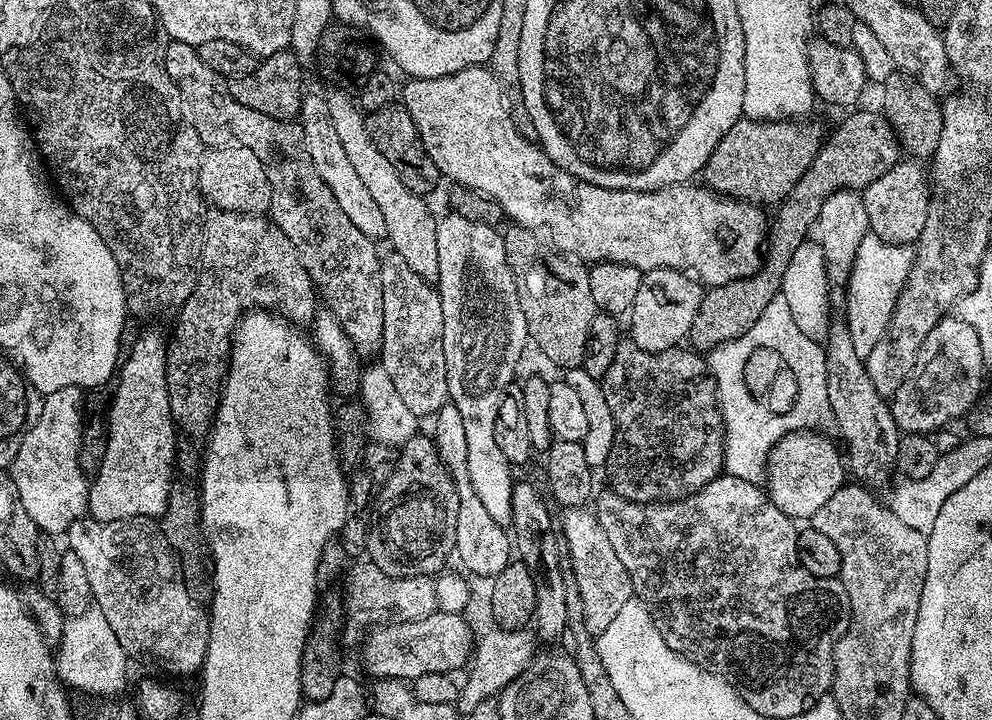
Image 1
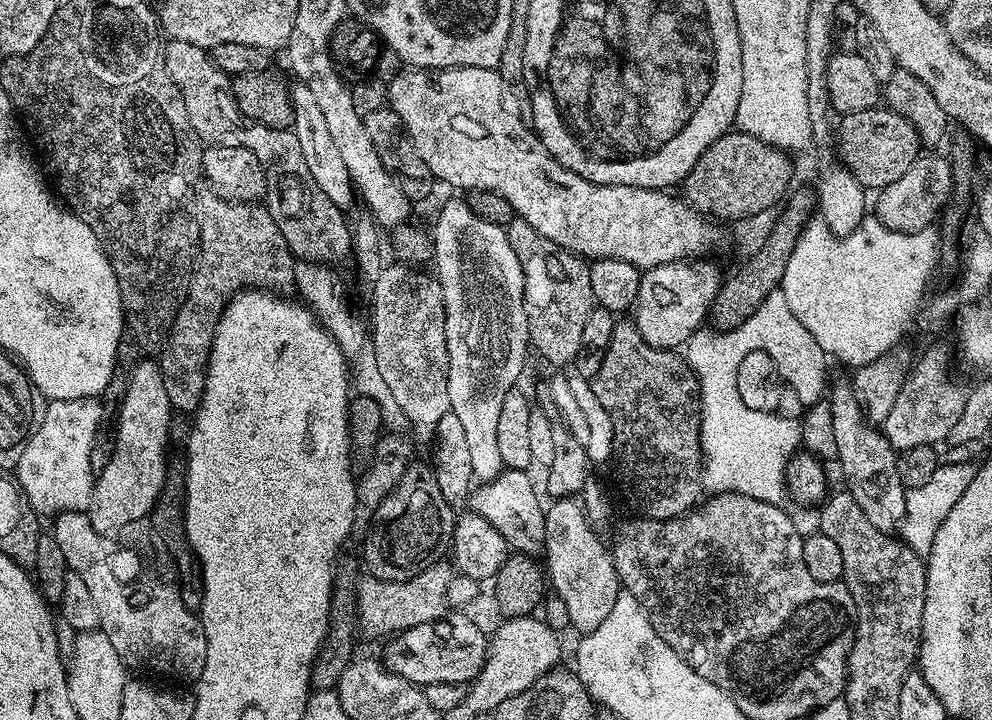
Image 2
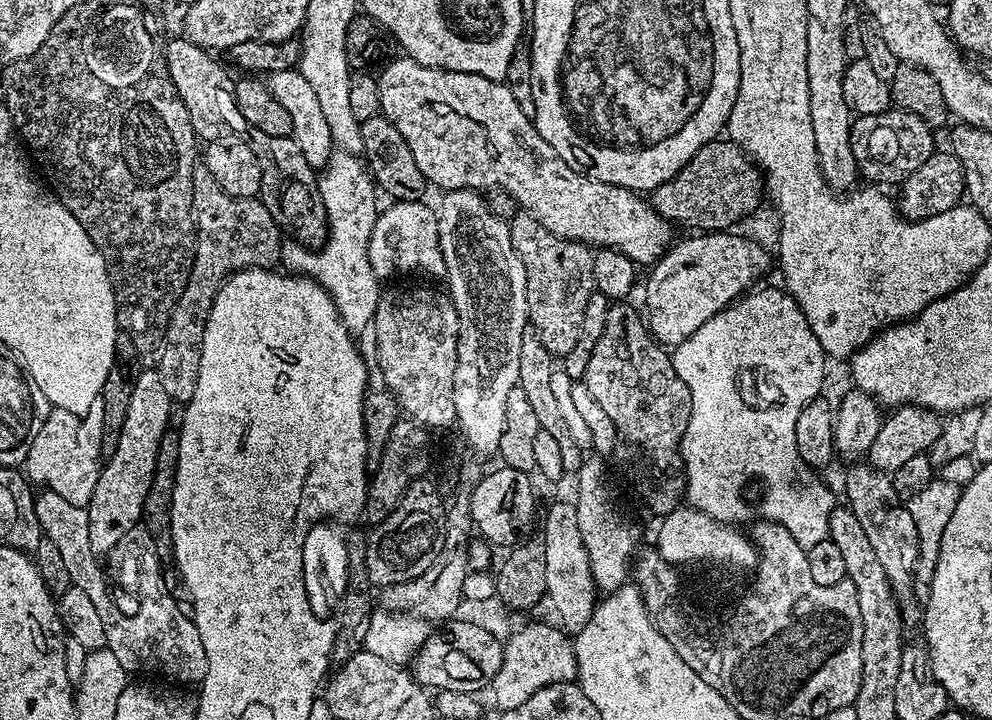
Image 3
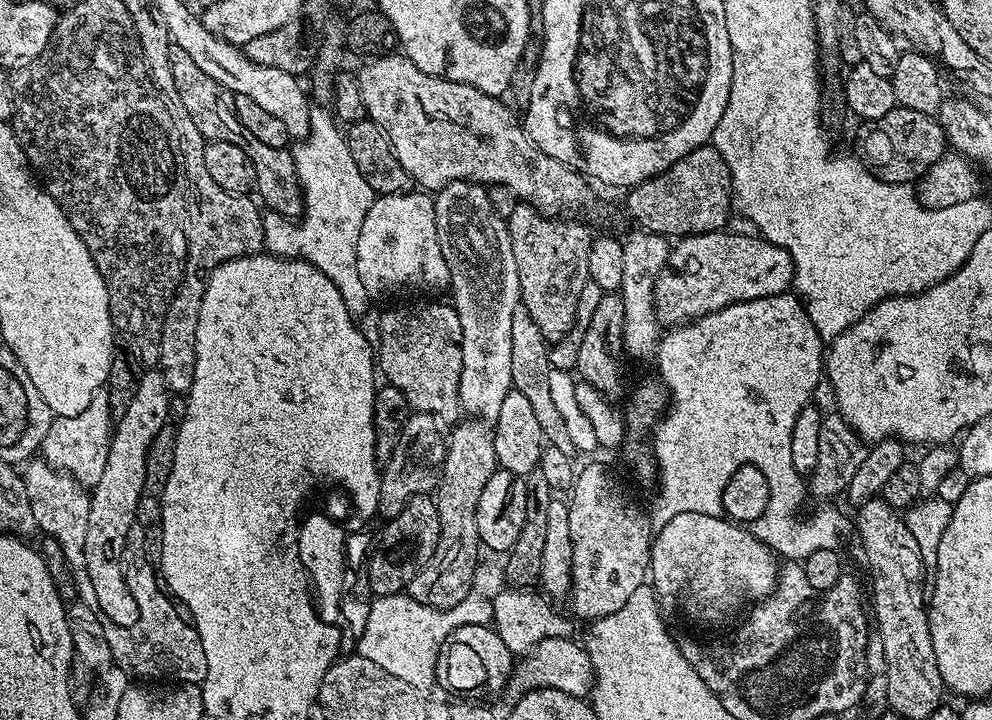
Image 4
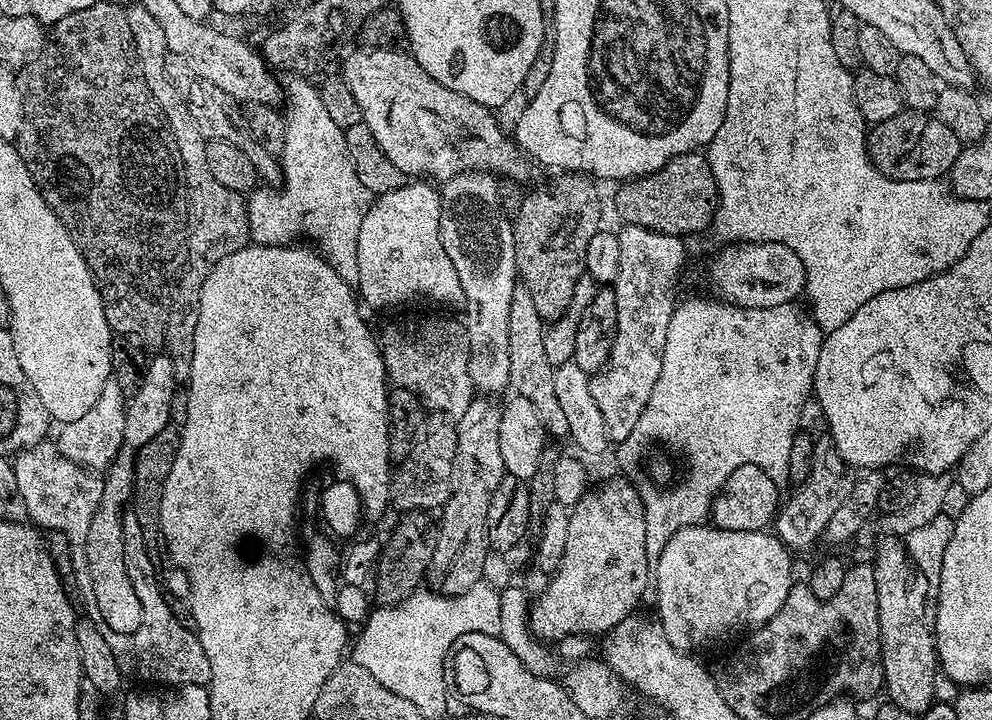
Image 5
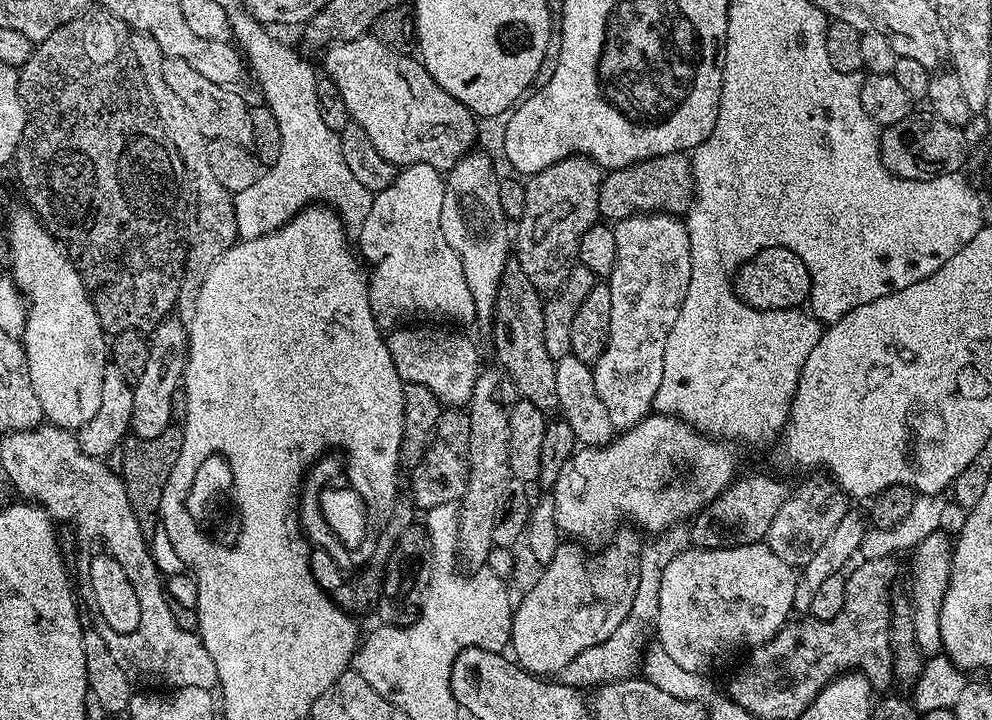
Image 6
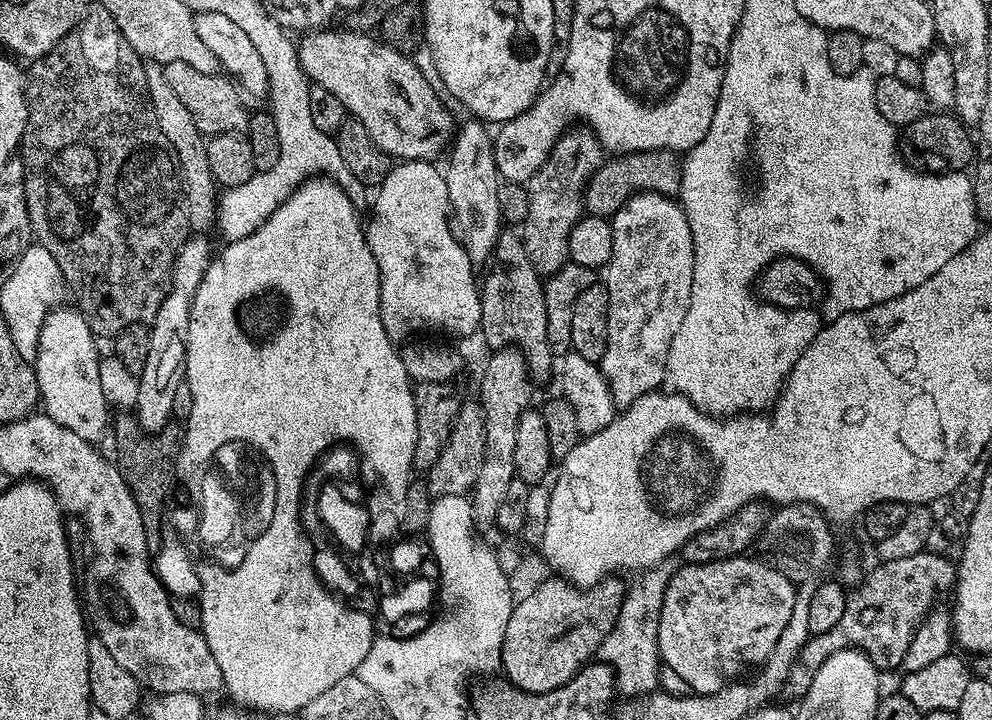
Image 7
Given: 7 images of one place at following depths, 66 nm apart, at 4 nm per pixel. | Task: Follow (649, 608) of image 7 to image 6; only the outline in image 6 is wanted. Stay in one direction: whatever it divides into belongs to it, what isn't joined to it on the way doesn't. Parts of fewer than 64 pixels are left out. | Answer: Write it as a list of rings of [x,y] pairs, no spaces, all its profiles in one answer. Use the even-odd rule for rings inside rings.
[[[676,532],[669,544],[660,544],[660,548],[656,548],[656,545],[649,541],[643,547],[640,556],[638,591],[629,614],[623,619],[622,625],[614,630],[614,633],[606,642],[600,642],[596,646],[584,648],[577,658],[572,658],[562,670],[557,672],[557,683],[575,688],[583,688],[582,686],[590,686],[592,688],[607,681],[631,677],[639,669],[656,627],[662,573],[669,562],[673,560],[676,552],[681,548],[687,547],[689,542],[687,535]]]

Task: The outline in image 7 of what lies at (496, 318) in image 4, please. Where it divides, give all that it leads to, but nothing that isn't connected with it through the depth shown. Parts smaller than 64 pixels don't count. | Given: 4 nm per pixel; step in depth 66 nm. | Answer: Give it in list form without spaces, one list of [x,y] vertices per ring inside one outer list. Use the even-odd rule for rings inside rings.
[[[468,118],[461,128],[459,125],[447,153],[448,168],[443,169],[446,194],[452,207],[450,213],[452,230],[476,266],[483,265],[491,257],[496,239],[502,231],[498,210],[498,190],[502,181],[496,171],[496,159],[492,149],[494,140],[490,132],[488,136],[487,130],[489,131],[475,118]]]

